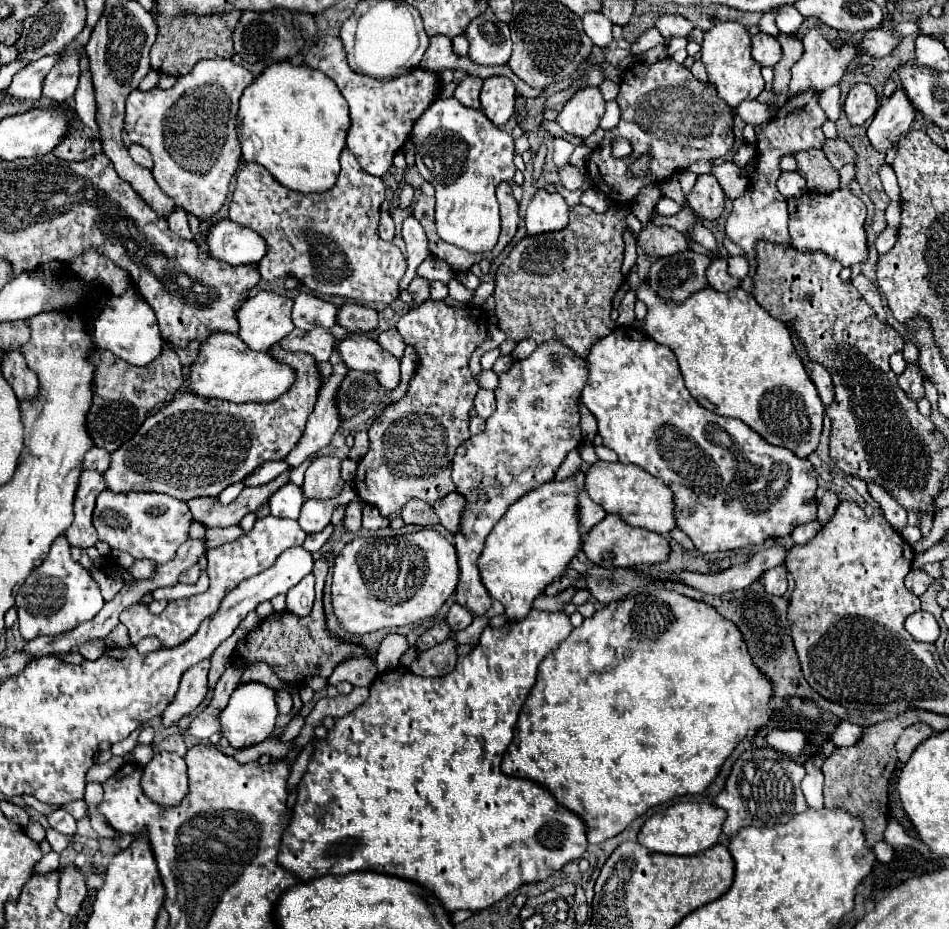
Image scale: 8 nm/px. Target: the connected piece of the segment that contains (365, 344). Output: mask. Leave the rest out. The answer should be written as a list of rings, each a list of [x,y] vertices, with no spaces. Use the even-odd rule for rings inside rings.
[[[349,334],[345,340],[337,344],[337,350],[341,352],[341,358],[347,364],[347,368],[375,374],[377,382],[385,390],[397,388],[401,380],[399,360],[391,356],[387,350],[383,350],[377,344],[377,340],[365,334]]]

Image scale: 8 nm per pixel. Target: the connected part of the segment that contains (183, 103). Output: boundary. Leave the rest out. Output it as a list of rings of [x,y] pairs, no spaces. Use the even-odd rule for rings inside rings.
[[[213,58],[203,60],[193,66],[193,70],[181,78],[177,78],[175,86],[169,90],[155,87],[153,90],[141,92],[135,90],[127,98],[127,114],[125,114],[124,130],[133,144],[141,144],[153,156],[153,178],[159,188],[175,200],[175,206],[199,218],[199,222],[211,222],[213,216],[221,210],[227,192],[229,180],[235,174],[241,162],[241,142],[237,134],[237,110],[239,98],[243,90],[253,82],[253,74],[235,64],[233,60]]]

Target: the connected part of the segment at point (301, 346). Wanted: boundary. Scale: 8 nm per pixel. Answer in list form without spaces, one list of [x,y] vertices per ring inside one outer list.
[[[295,328],[287,338],[281,340],[281,346],[291,352],[297,352],[297,350],[309,352],[321,364],[329,360],[335,348],[335,336],[331,334],[331,330],[325,330],[325,328],[315,328],[309,332]]]

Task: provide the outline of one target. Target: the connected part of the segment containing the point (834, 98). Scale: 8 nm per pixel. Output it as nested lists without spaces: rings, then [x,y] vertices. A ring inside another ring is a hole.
[[[837,84],[821,92],[821,102],[819,102],[819,104],[821,104],[821,108],[825,110],[825,114],[827,114],[827,118],[829,118],[831,122],[837,122],[839,116],[841,116],[839,98],[841,98],[841,90],[839,90]]]

